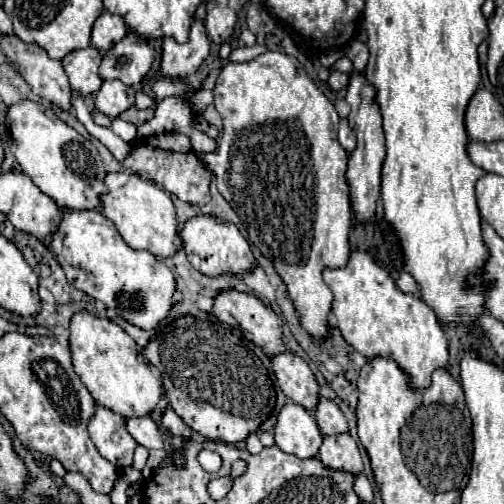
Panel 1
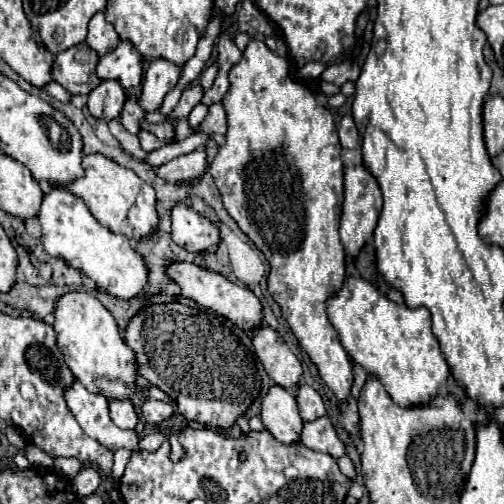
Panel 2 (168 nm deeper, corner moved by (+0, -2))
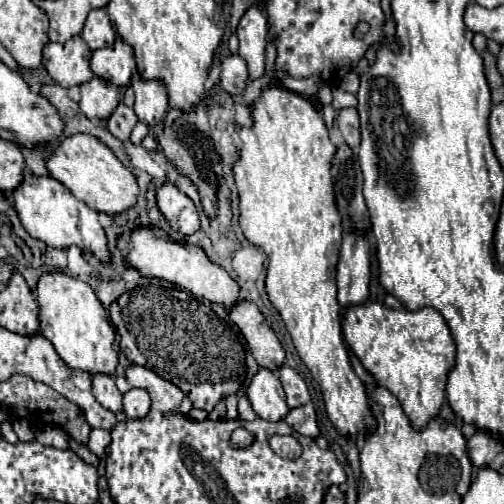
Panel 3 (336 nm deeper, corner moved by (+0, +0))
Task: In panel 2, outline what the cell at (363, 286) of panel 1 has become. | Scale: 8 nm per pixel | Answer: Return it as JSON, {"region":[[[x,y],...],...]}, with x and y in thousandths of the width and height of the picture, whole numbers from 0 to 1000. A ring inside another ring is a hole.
{"region":[[[690,550],[675,581],[651,593],[651,633],[679,688],[702,720],[754,752],[778,796],[794,808],[825,808],[861,792],[893,744],[889,720],[857,661],[853,617],[786,605],[718,550]]]}

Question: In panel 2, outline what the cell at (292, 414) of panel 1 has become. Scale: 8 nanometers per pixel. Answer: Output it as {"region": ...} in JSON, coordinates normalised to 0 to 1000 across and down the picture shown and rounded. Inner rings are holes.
{"region":[[[540,764],[520,792],[516,827],[528,851],[560,879],[583,879],[595,871],[603,835],[595,831],[587,788],[579,776]]]}

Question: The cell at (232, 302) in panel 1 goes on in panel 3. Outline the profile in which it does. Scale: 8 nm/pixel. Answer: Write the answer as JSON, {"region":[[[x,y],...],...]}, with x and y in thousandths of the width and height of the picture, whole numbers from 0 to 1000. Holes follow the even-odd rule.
{"region":[[[274,450],[258,466],[246,462],[234,474],[234,490],[246,498],[254,522],[286,550],[325,554],[361,573],[373,573],[385,589],[405,589],[413,597],[444,605],[448,613],[464,609],[476,597],[476,565],[437,526],[421,522],[397,490],[357,486],[306,450]]]}

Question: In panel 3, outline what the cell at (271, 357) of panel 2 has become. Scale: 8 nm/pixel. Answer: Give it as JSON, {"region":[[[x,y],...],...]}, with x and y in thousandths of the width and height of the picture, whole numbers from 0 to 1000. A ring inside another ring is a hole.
{"region":[[[476,593],[456,613],[456,629],[476,649],[476,657],[484,661],[492,688],[496,688],[496,696],[500,696],[500,704],[516,728],[548,736],[563,724],[567,700],[563,700],[548,661],[528,641],[524,625],[516,621],[516,613],[504,601]]]}

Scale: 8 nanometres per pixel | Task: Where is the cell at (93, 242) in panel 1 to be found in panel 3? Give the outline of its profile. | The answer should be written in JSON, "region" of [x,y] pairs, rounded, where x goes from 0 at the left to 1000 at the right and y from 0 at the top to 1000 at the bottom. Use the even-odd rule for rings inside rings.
{"region":[[[56,347],[40,367],[40,375],[24,383],[24,391],[44,446],[63,470],[115,494],[163,490],[163,498],[190,506],[198,522],[218,518],[214,474],[194,438],[194,423],[187,415],[175,415],[163,399],[151,399],[151,391],[143,391],[143,383],[119,359],[103,351]]]}

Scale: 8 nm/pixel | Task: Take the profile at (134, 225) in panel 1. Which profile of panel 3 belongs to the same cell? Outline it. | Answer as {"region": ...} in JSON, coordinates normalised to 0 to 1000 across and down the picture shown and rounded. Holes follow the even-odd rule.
{"region":[[[147,268],[127,276],[95,315],[95,339],[107,355],[139,375],[139,383],[167,399],[179,415],[210,427],[238,427],[270,407],[278,391],[270,347],[214,296],[202,280],[179,268]]]}

